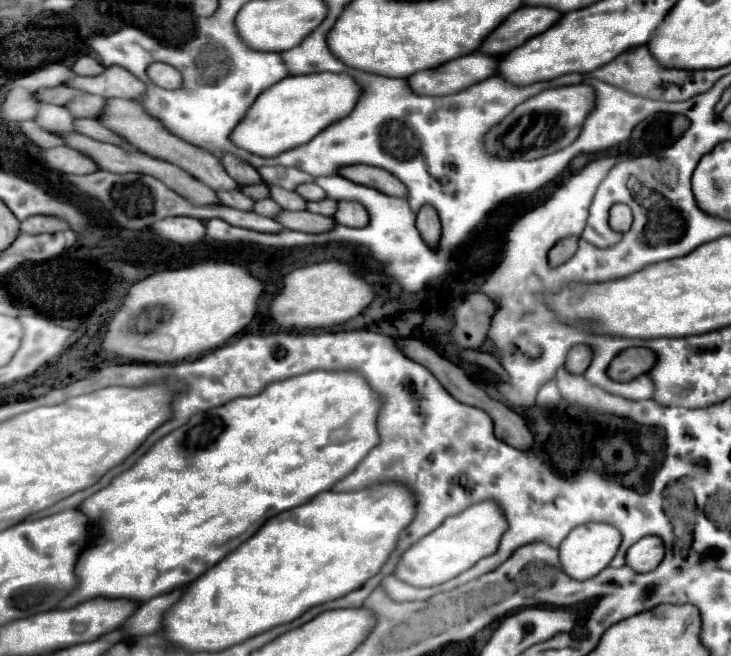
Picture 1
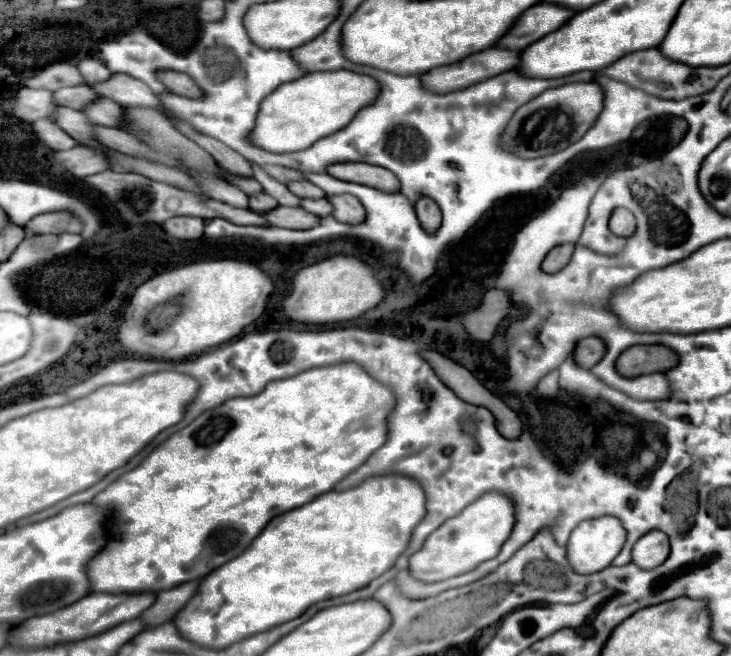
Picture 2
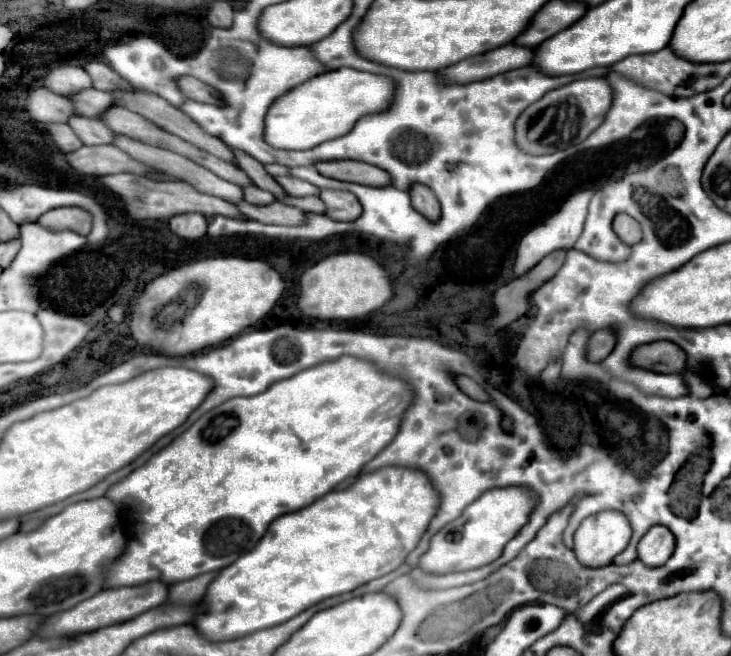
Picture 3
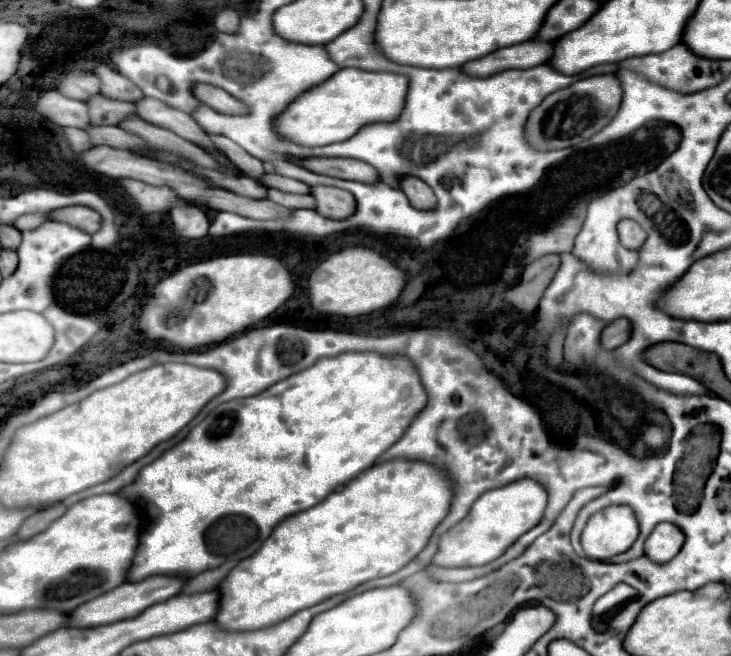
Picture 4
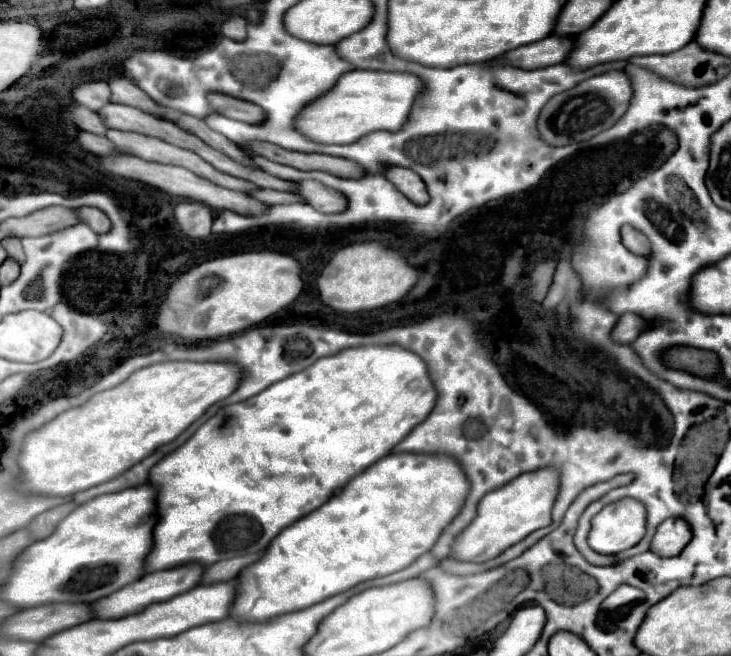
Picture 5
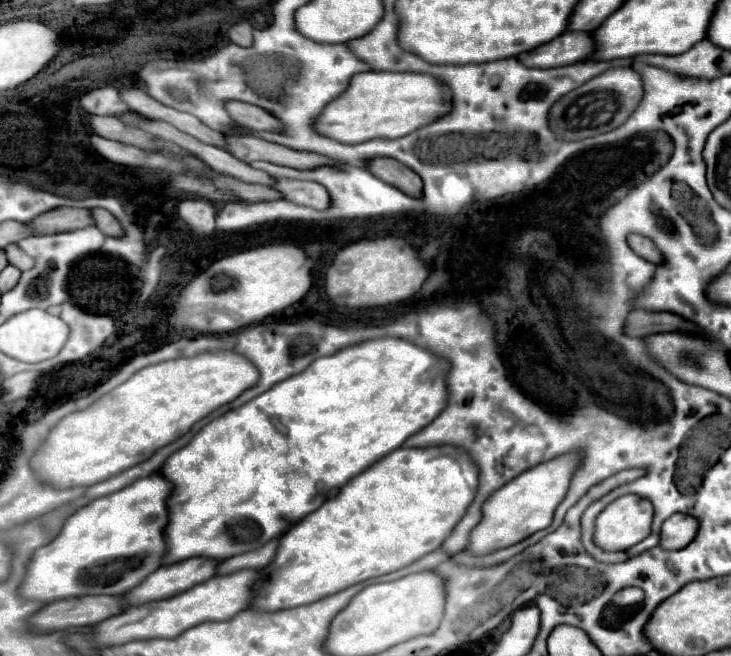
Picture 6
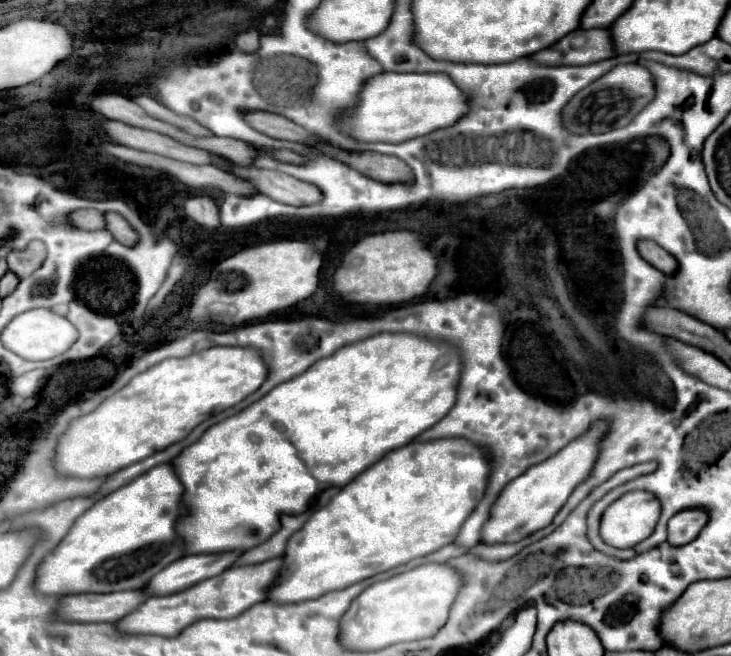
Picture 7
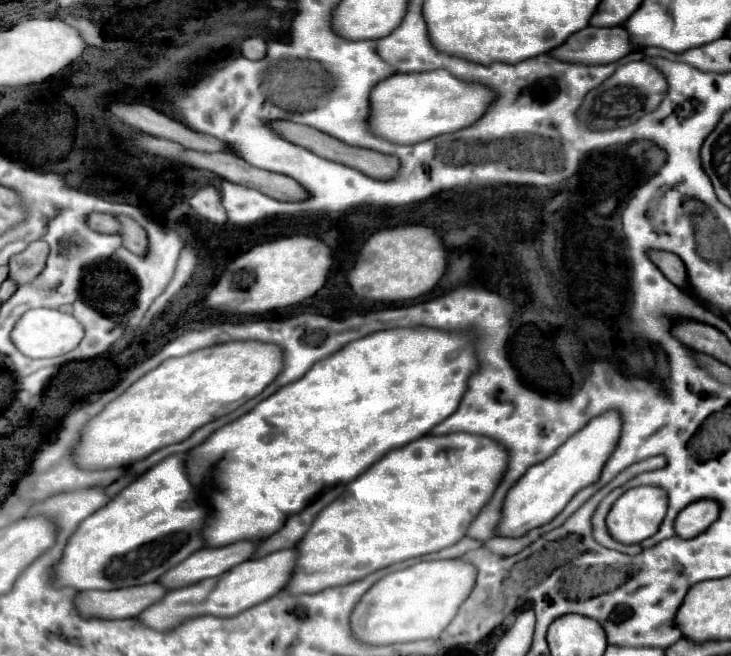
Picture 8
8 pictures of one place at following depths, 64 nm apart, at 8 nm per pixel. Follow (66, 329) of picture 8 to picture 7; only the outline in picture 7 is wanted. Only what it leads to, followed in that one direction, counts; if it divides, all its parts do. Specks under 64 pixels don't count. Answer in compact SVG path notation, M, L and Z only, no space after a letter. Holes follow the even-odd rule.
M34 308L16 316L8 324L8 328L2 332L2 340L8 350L16 352L18 356L26 360L48 360L48 358L64 354L78 340L78 330L64 316L54 314L48 308Z

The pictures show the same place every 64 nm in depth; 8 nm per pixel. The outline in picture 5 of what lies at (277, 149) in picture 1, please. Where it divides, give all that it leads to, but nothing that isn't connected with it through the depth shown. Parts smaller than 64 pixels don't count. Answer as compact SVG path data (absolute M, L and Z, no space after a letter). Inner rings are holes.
M352 70L346 72L336 88L328 92L328 96L322 96L316 100L316 104L308 104L308 108L300 114L300 120L296 120L296 128L304 132L306 136L312 136L314 140L320 140L322 144L352 144L360 140L366 134L386 130L386 132L400 132L402 126L408 122L408 116L412 112L412 106L416 102L416 96L424 92L424 82L408 72L374 72L374 70Z

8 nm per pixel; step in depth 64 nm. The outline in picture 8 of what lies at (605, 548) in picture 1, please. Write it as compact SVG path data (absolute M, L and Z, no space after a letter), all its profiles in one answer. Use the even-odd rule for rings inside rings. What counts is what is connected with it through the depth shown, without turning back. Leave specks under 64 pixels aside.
M656 486L630 488L614 502L614 506L606 518L608 530L622 544L638 544L658 532L658 528L666 516L666 508L668 508L668 494L664 488L656 488Z

